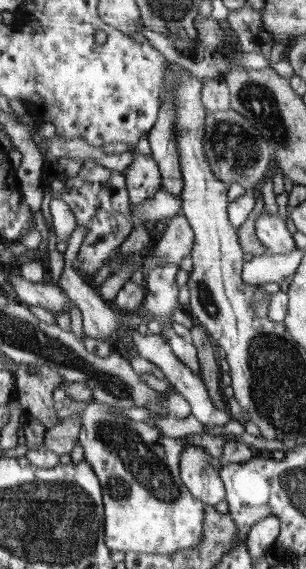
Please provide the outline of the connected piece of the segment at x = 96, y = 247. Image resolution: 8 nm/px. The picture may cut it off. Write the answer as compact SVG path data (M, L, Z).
M48 156L44 157L42 181L50 185L52 199L63 199L69 205L75 214L76 225L88 229L75 267L81 276L90 280L135 228L126 177L121 172L99 164L89 165L85 160Z

